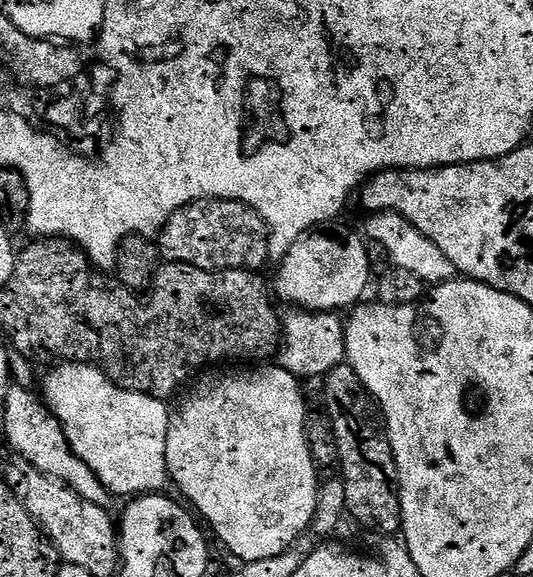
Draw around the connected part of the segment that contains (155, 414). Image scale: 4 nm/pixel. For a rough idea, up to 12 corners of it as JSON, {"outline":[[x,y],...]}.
{"outline":[[92,362],[44,380],[50,412],[109,493],[168,480],[174,412]]}

